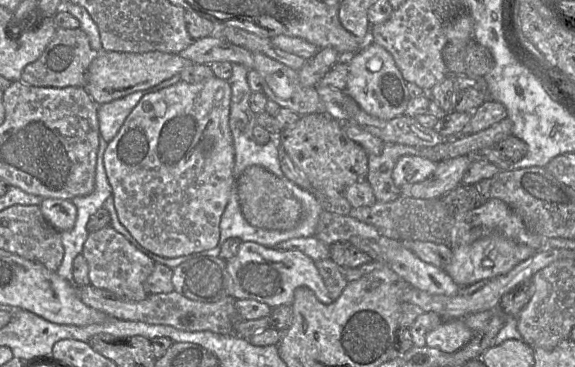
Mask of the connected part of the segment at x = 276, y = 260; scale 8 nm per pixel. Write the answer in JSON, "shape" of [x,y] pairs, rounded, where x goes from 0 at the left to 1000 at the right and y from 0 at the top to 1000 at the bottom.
{"shape":[[[419,659],[412,689],[393,711],[395,738],[403,768],[403,809],[407,815],[438,815],[464,828],[470,839],[489,831],[506,831],[511,793],[518,782],[536,782],[544,793],[551,815],[562,828],[579,823],[555,747],[548,714],[518,681],[483,681],[461,673],[443,659]]]}

